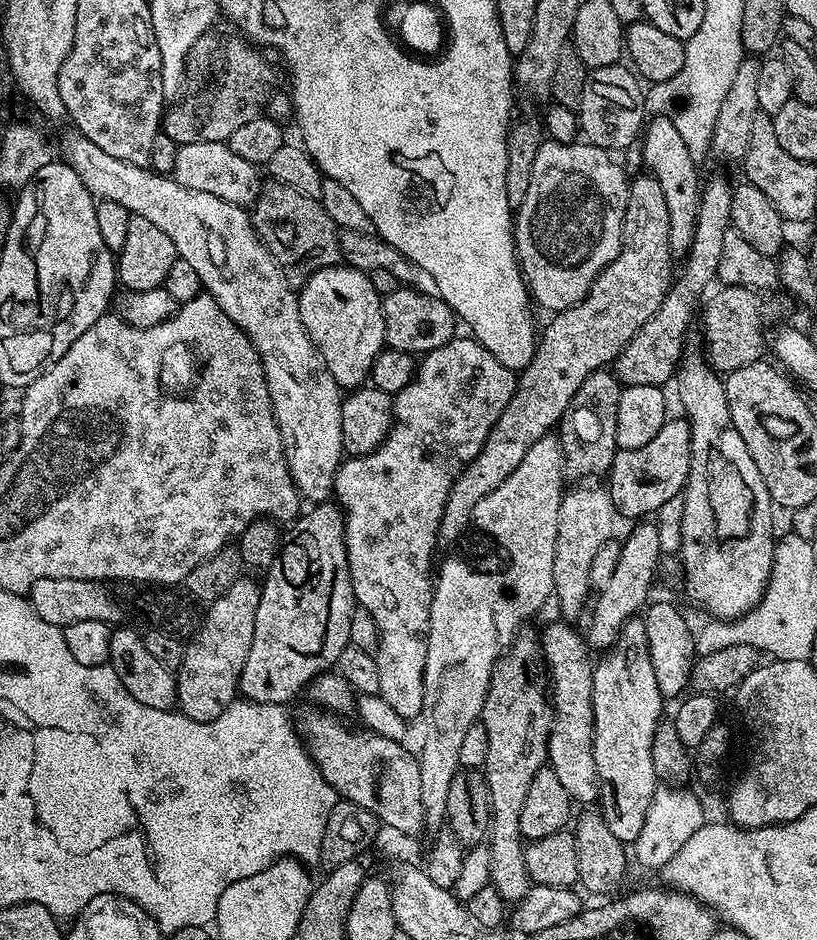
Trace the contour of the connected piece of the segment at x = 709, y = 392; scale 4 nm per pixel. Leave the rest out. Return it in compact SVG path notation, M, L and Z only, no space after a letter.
M685 347L674 377L675 384L676 396L684 407L683 415L692 435L688 482L682 493L684 509L680 512L680 564L684 567L684 592L698 607L705 608L709 617L733 620L747 614L764 596L771 576L774 505L750 450L746 450L746 442L742 442L742 434L738 434L730 418L721 373L708 363L708 357L699 347Z

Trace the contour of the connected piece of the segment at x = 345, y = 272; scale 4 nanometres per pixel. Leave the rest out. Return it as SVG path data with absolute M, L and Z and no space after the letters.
M331 264L319 268L299 289L300 313L312 345L320 351L326 370L334 374L341 390L355 390L369 379L372 363L384 351L384 306L374 290L368 273L349 268L347 264Z

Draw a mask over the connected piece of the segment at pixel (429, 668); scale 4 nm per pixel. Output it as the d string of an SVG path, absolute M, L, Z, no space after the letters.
M549 434L538 438L534 446L526 450L526 458L518 462L514 474L510 474L502 486L494 486L494 490L490 490L490 494L486 494L486 498L474 506L474 528L496 543L492 548L492 561L489 564L471 564L468 560L448 556L440 564L440 573L435 573L426 666L422 678L424 741L418 751L424 827L429 833L435 834L445 827L450 782L454 782L454 774L461 771L462 737L472 724L481 719L486 690L496 661L516 639L521 631L520 623L530 619L547 602L548 596L550 600L553 595L554 542L558 536L558 510L565 491L564 456L560 452L559 435Z

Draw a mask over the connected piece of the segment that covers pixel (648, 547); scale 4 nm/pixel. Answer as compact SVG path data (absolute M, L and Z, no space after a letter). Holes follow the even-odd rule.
M636 522L625 540L619 541L618 566L610 574L610 582L599 589L592 617L588 620L586 639L589 649L606 650L611 646L627 620L633 619L649 603L652 592L652 579L660 568L660 528L652 522ZM637 611L637 612L636 612Z

